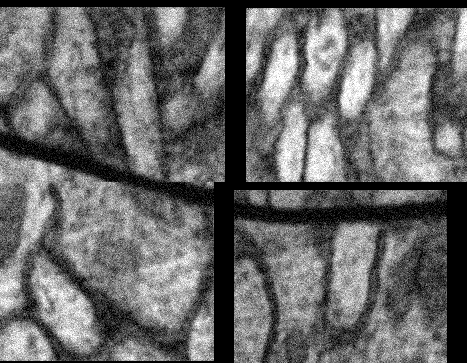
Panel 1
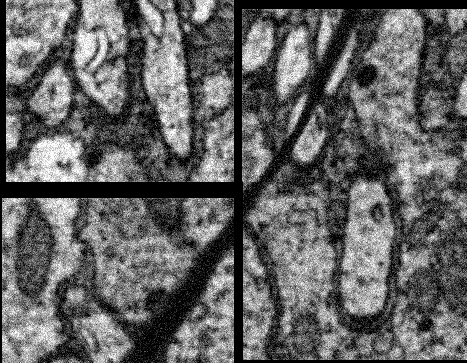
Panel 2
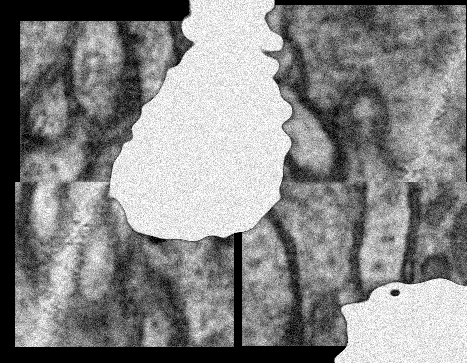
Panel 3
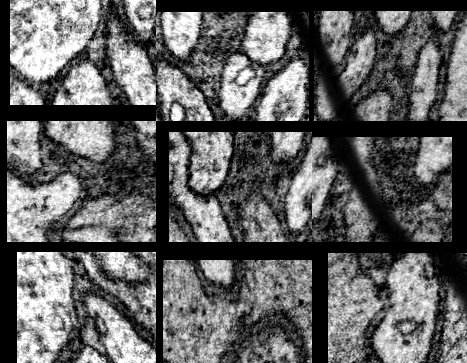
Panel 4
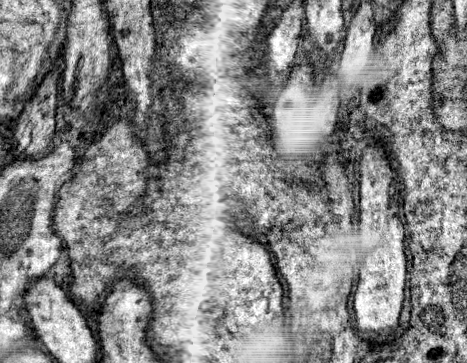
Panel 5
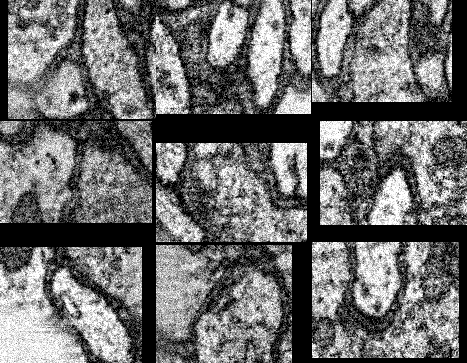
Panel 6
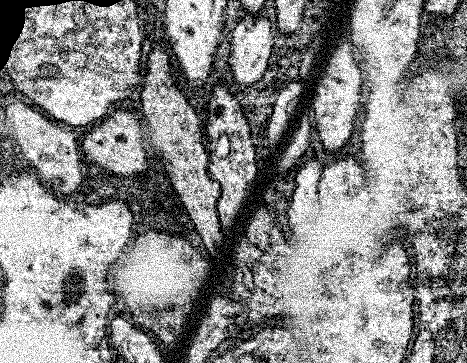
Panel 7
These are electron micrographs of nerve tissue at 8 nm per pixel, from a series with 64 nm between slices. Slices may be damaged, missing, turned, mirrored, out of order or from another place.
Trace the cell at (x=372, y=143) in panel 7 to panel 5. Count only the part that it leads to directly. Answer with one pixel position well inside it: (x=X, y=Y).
(x=359, y=41)

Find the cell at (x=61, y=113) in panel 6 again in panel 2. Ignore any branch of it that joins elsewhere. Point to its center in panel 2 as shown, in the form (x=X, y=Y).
(x=50, y=103)

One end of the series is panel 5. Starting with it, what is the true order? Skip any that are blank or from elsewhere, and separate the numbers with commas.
5, 3, 2, 1, 6, 7, 4

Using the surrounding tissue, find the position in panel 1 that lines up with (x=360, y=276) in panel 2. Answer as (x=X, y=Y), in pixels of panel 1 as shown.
(x=347, y=273)

